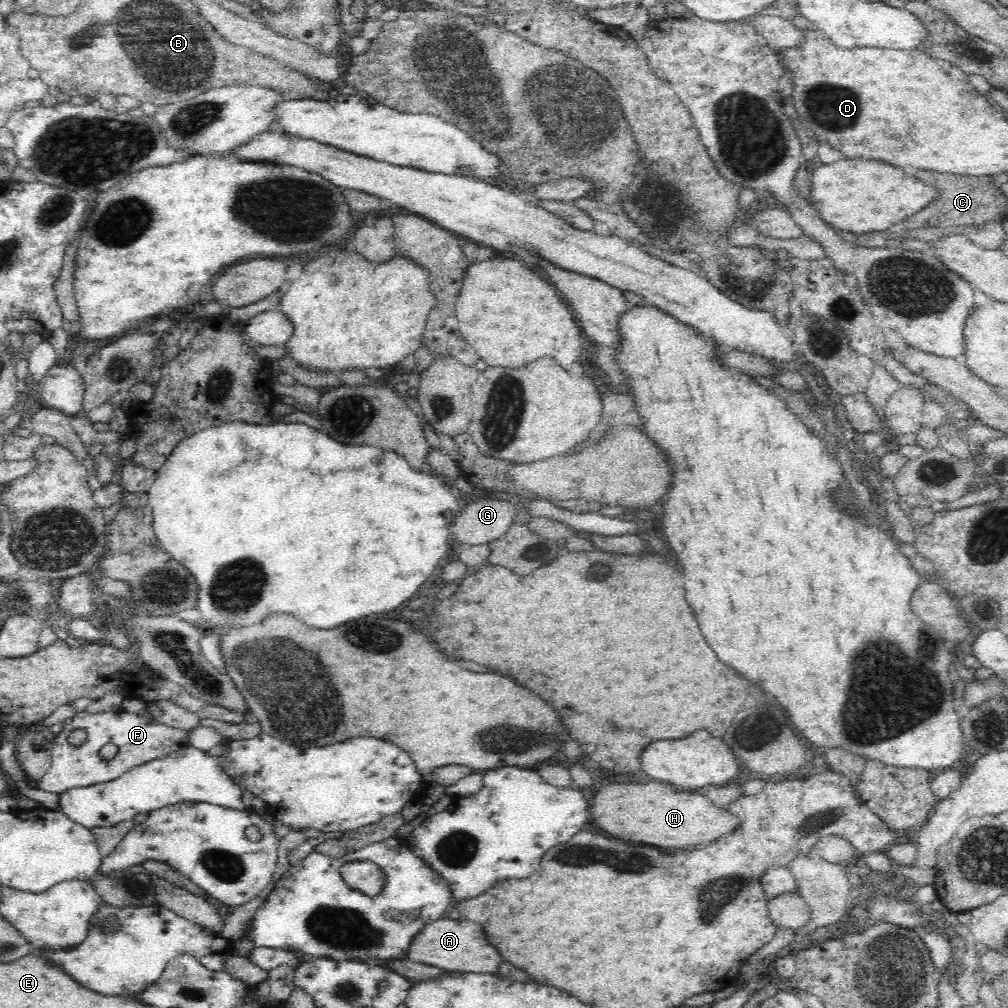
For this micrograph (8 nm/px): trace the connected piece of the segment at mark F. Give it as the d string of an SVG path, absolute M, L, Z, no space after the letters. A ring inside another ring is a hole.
M110 710L106 712L78 712L74 718L68 719L62 730L52 742L51 765L48 772L36 780L35 785L46 792L62 792L64 789L105 783L125 775L126 772L156 760L174 755L190 748L190 730L173 728L156 721L148 715L148 711L129 713L128 711ZM74 730L83 730L86 740L79 745L68 741L68 736ZM105 744L118 746L118 752L112 759L100 757L100 750Z

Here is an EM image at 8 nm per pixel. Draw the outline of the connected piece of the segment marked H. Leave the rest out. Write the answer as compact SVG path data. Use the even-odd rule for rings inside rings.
M660 782L602 786L592 800L592 818L596 818L598 824L604 824L600 828L616 838L662 848L688 848L714 842L732 834L742 824L741 818L726 808L714 806L707 796L688 794Z

